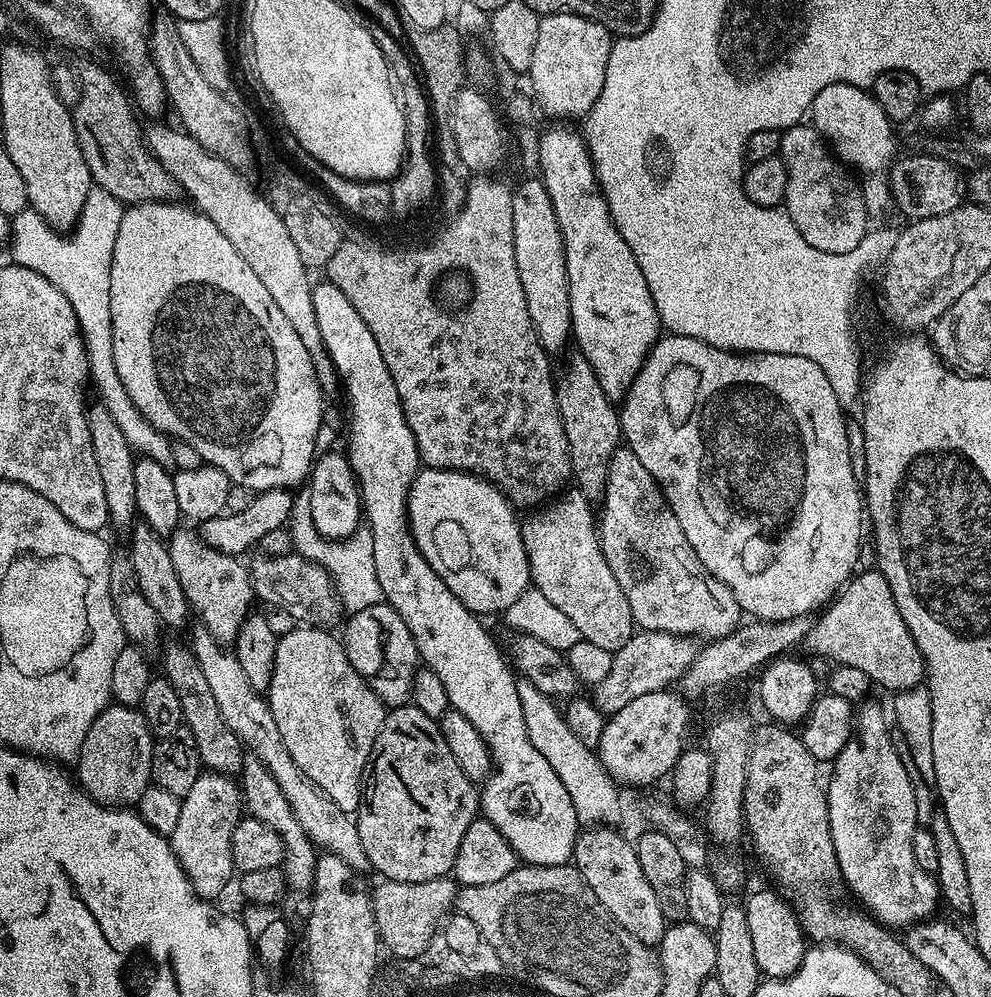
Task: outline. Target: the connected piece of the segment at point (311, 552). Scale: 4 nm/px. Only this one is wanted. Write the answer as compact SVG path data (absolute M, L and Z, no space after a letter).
M300 498L292 506L290 531L293 549L328 571L328 577L336 587L336 593L345 609L357 612L366 610L366 606L385 603L382 586L378 586L378 574L374 574L374 538L368 527L357 528L353 536L347 536L344 540L327 540L318 534L314 526L307 499Z

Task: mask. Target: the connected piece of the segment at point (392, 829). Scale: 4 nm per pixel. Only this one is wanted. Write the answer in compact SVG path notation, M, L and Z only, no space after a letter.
M412 703L391 709L384 717L382 730L378 730L378 738L370 750L368 767L364 770L364 782L360 785L360 806L354 819L358 826L358 838L362 838L362 850L366 850L366 858L373 869L381 872L384 880L397 880L398 882L430 882L443 876L448 876L456 867L458 846L462 844L462 837L470 827L470 822L478 819L480 812L480 794L477 785L466 774L462 774L462 766L450 754L450 746L446 746L446 738L442 738L442 730L437 721L431 720L422 710L415 708Z

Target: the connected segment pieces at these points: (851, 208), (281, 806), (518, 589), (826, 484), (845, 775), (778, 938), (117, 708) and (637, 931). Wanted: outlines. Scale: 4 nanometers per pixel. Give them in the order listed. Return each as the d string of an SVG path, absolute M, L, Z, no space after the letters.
M808 122L781 131L779 156L786 162L788 175L783 207L798 234L802 234L814 250L826 250L826 254L850 254L870 231L864 190L857 181L856 184L852 181L853 173L836 159L820 131Z
M248 754L245 755L244 764L238 773L238 783L242 793L242 804L247 815L254 817L266 826L270 826L270 830L274 830L274 834L278 834L278 838L282 838L282 846L284 847L282 867L284 876L288 880L289 889L293 893L295 891L307 893L314 882L318 849L306 834L306 830L302 830L294 810L290 810L290 802L286 802L286 794L282 794L282 789L278 786L274 774L270 774L270 770L266 770L266 766L262 766L262 762L257 756Z
M424 466L412 479L410 494L408 495L408 523L412 525L414 542L422 554L422 558L426 558L426 562L430 562L430 566L434 566L434 574L438 574L438 578L442 578L442 582L446 582L446 586L450 586L454 598L458 598L458 602L462 602L462 606L466 606L477 614L485 614L484 612L503 614L507 608L514 606L514 601L517 598L522 598L522 594L530 586L531 566L527 558L526 546L523 545L522 520L521 517L518 518L516 515L518 515L518 512L513 504L496 489L494 484L484 479L483 476L473 476L471 472L455 472L449 468Z
M668 334L653 346L618 411L623 443L638 454L638 462L659 482L670 510L674 510L674 518L678 518L678 526L682 526L682 534L686 534L686 542L694 546L694 554L702 558L702 566L732 591L741 613L748 615L749 612L749 617L758 620L785 620L815 613L823 609L857 571L860 535L866 532L866 505L861 481L856 480L854 470L850 470L850 445L846 443L849 421L826 374L822 374L810 358L769 352L727 352L701 340Z
M872 698L865 699L863 703L855 709L854 727L851 729L846 746L842 746L842 750L837 754L834 763L831 765L831 768L833 767L832 777L830 777L829 780L827 777L826 780L828 817L830 818L830 838L834 842L834 854L836 855L838 866L840 867L840 875L843 883L848 883L849 890L869 908L867 911L871 913L879 923L892 930L904 930L911 925L920 923L921 920L929 919L929 917L935 913L932 911L935 910L936 904L939 905L941 903L941 898L940 887L936 885L935 875L926 870L922 870L922 866L918 866L918 862L914 862L914 850L910 847L910 842L914 838L914 830L918 827L918 820L916 820L916 788L912 785L914 776L902 752L902 757L900 757L899 750L892 745L892 736L888 733L888 726L890 727L890 720L887 715L884 717L883 706L875 704Z
M779 891L776 892L756 892L749 900L745 899L743 905L746 923L750 925L754 959L758 961L761 973L768 978L785 980L796 973L804 960L806 937L804 929L800 927L800 917L795 907Z
M115 702L90 722L86 742L74 762L78 783L92 799L109 808L139 805L142 794L153 783L152 749L154 737L139 707L127 708Z
M588 826L576 837L571 863L582 874L586 886L594 890L598 902L610 910L610 914L638 942L649 946L659 945L664 937L666 918L658 898L654 898L654 889L646 882L642 866L638 863L636 845L612 826Z

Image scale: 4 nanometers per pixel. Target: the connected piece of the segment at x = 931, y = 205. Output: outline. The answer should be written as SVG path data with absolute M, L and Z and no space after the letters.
M909 154L901 155L888 172L888 186L892 190L892 204L900 207L900 212L909 221L922 218L938 218L938 214L950 214L950 210L960 207L966 200L966 176L961 169L944 161L942 157Z

